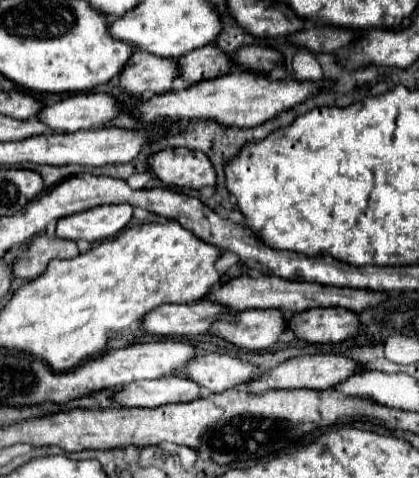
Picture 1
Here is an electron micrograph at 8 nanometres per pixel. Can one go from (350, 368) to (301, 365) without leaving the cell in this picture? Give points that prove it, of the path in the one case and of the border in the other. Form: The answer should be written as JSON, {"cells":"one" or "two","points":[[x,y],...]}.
{"cells":"one","points":[[333,362]]}

